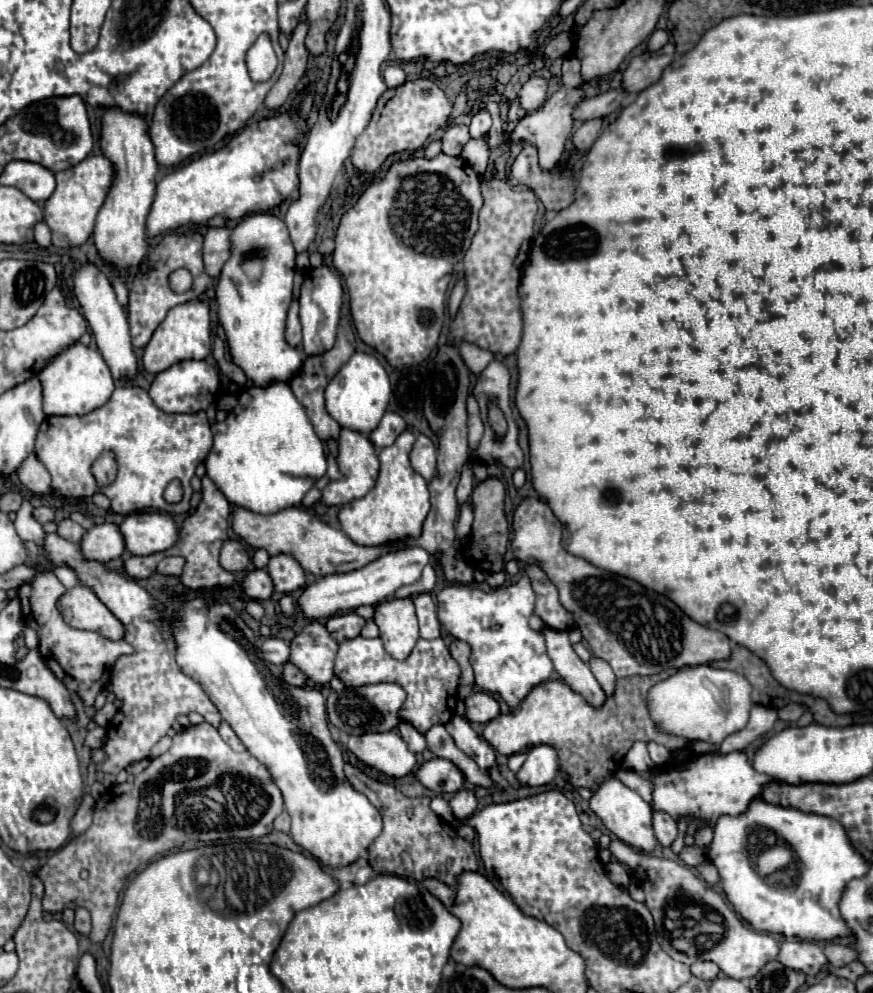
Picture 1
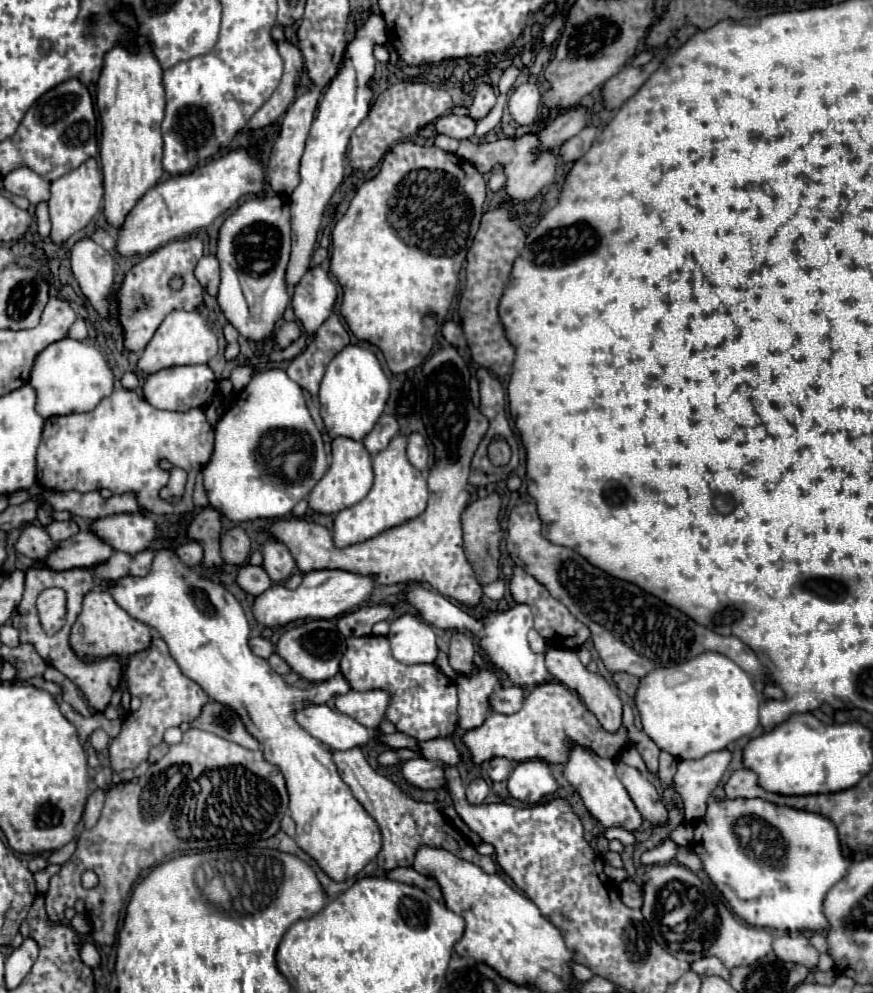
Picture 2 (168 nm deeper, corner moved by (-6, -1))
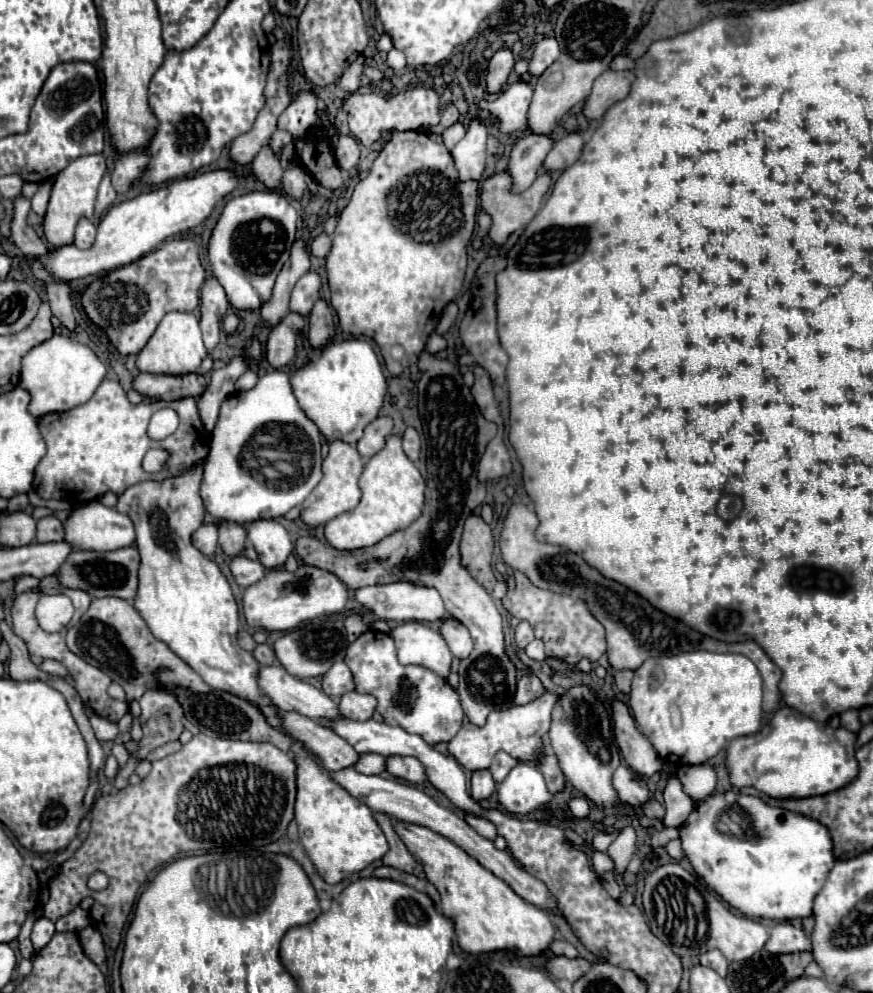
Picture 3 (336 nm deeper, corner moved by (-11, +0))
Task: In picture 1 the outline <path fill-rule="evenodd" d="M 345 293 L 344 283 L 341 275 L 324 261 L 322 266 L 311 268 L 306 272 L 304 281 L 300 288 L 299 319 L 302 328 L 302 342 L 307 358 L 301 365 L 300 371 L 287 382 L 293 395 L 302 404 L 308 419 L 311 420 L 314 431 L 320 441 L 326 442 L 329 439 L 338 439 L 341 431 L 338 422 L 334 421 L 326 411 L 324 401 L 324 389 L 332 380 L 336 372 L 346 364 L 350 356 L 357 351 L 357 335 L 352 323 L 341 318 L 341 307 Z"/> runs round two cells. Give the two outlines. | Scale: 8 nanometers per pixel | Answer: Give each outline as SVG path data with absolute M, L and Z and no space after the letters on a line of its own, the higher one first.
M324 261L322 266L311 268L306 272L297 302L299 302L299 319L302 328L301 345L307 356L326 352L336 343L337 326L342 319L340 308L344 293L341 275L328 262Z
M341 319L337 326L336 343L329 348L328 351L323 352L318 355L307 356L304 360L304 364L301 365L300 371L298 371L295 376L290 378L287 382L291 388L293 395L302 404L304 410L306 410L306 415L308 419L311 420L314 431L319 436L320 441L326 442L329 439L338 439L338 435L341 431L338 422L334 421L328 411L326 411L325 401L324 401L324 389L328 385L328 382L332 380L336 372L346 364L346 361L350 359L350 356L357 351L357 335L352 323L348 320Z

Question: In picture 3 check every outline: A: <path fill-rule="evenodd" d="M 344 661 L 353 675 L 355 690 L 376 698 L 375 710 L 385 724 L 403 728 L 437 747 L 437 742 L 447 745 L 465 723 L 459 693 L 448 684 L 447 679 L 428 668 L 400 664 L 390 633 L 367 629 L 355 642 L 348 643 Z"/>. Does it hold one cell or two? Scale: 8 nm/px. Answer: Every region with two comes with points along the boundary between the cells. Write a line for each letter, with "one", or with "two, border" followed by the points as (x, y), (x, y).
A: one

